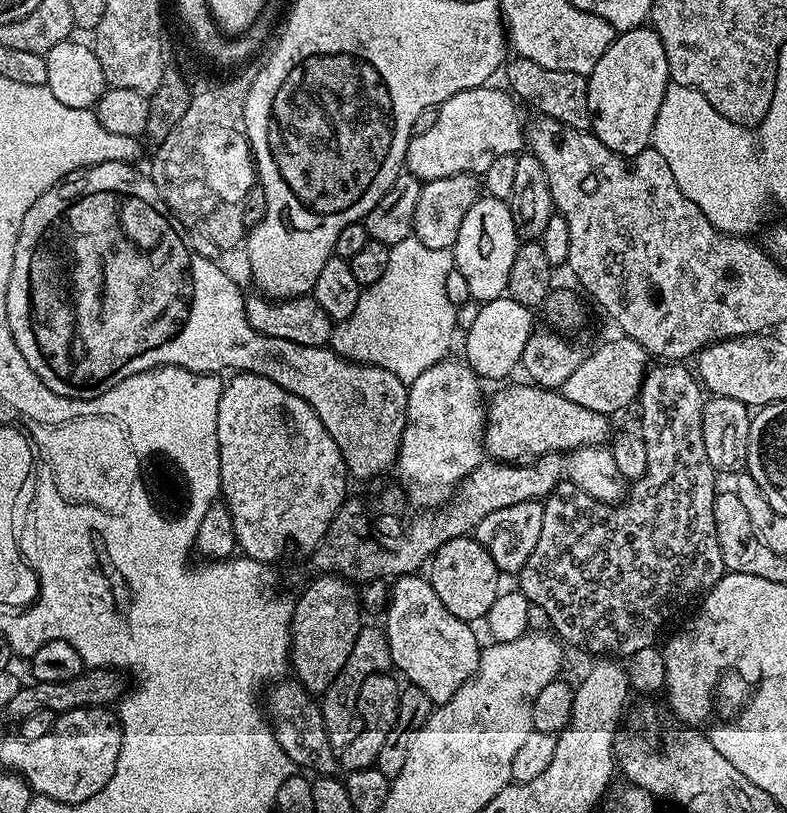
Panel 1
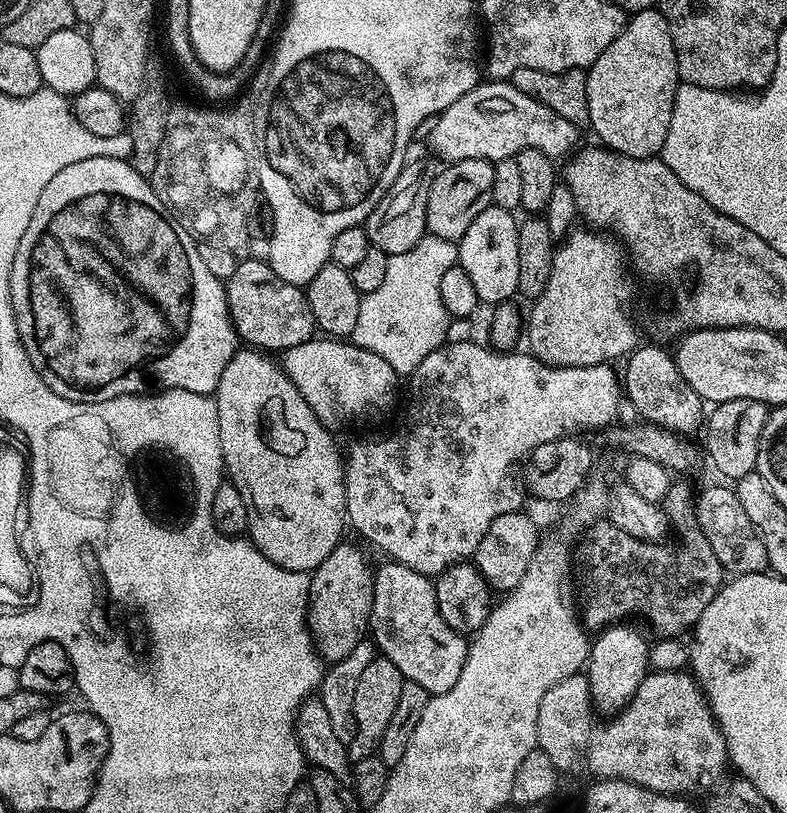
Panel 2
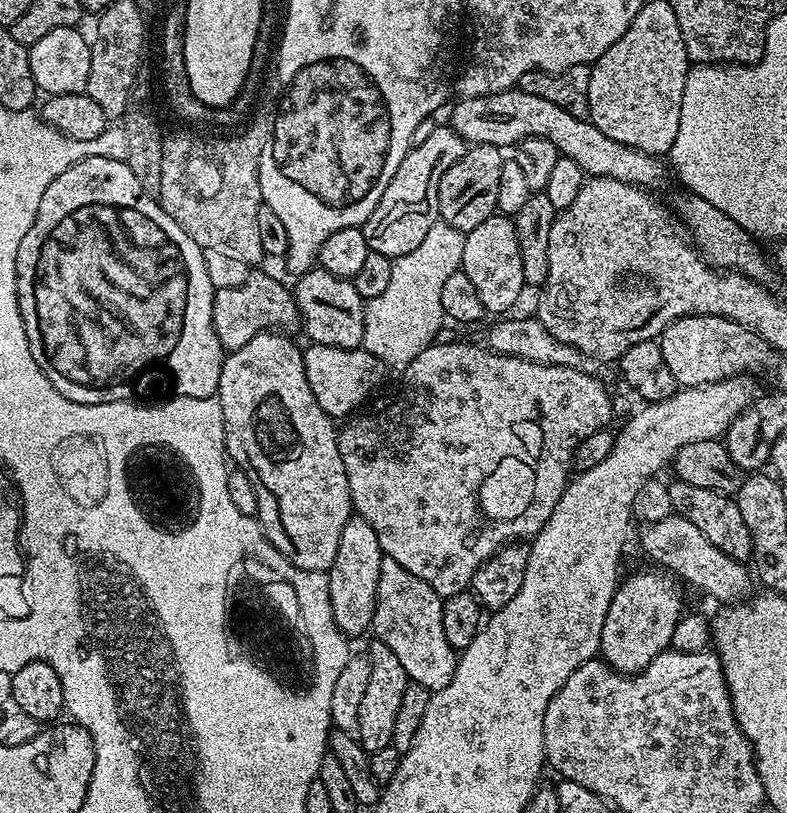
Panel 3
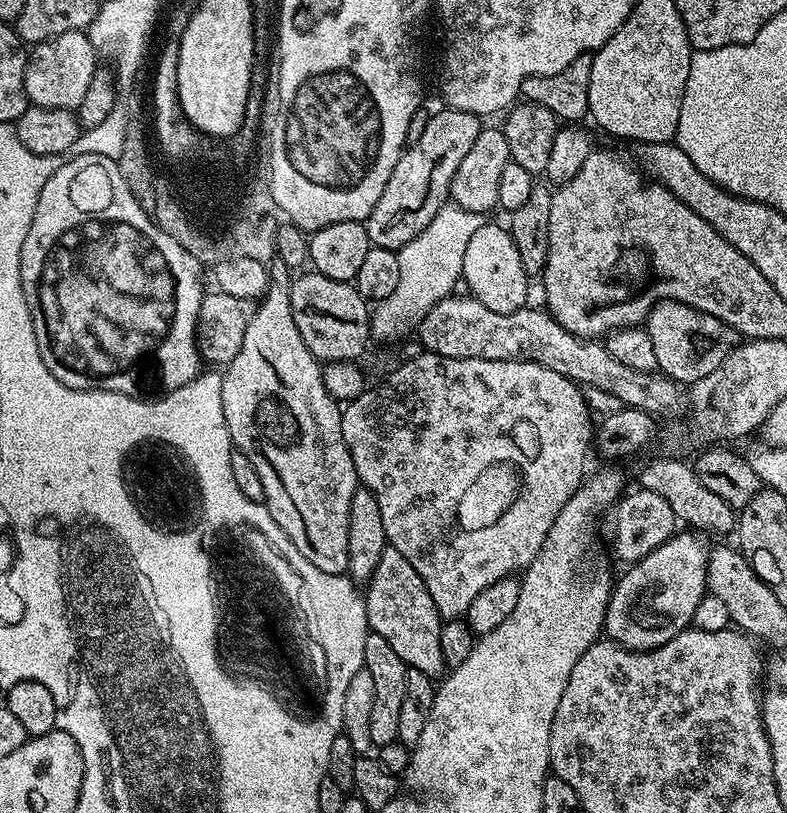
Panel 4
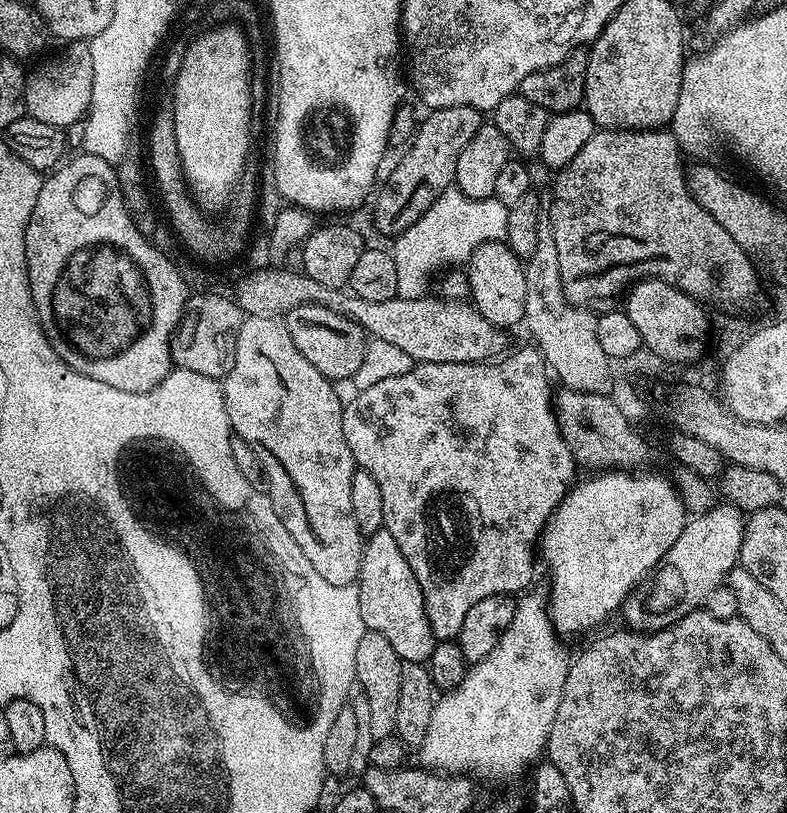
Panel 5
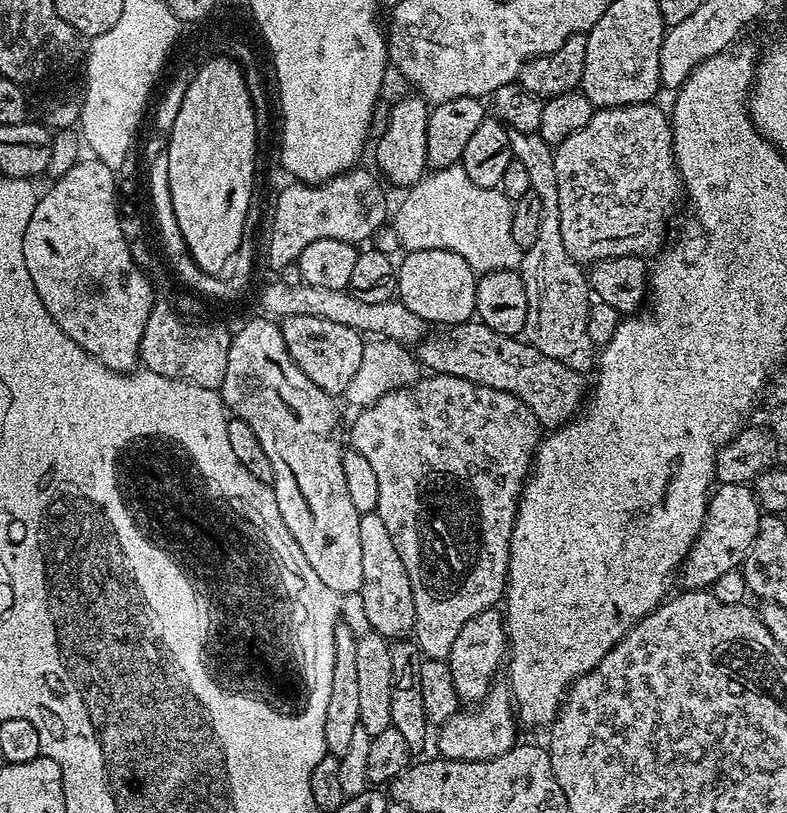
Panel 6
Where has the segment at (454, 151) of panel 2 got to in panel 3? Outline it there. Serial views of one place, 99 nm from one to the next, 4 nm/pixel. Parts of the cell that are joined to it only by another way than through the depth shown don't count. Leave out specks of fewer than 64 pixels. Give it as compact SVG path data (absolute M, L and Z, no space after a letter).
M519 87L478 98L465 96L457 101L456 105L451 105L450 127L469 145L493 144L495 148L504 150L507 144L515 146L527 136L537 136L554 142L560 155L578 162L580 169L589 177L609 176L649 190L662 187L668 176L670 180L669 165L661 157L622 146L622 142L606 138L606 134L602 134L602 130L598 130L591 120L574 118L574 114L566 114L562 106L554 106L554 102L546 102L546 98L538 98L535 94L526 94Z

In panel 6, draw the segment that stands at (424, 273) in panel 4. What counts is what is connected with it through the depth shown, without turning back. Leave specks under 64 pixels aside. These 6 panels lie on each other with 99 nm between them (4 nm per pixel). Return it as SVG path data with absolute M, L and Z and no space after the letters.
M463 163L451 164L445 168L437 168L429 171L427 175L417 181L416 184L410 188L407 193L408 197L400 204L400 209L395 209L394 218L396 214L396 236L400 239L402 249L408 252L430 250L448 250L453 251L454 254L460 254L462 258L466 260L477 274L483 274L485 272L494 272L498 268L511 268L513 270L519 269L520 257L522 249L518 246L518 242L514 242L514 230L512 229L512 205L513 201L509 200L499 188L483 188L482 186L474 186L474 182L470 182L470 174L466 174Z

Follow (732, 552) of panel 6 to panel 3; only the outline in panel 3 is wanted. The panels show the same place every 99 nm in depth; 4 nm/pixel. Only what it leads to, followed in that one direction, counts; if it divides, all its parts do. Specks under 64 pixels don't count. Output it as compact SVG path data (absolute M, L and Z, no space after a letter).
M652 571L656 572L636 572L619 581L610 610L606 610L606 622L602 622L599 655L615 672L626 676L635 676L648 668L658 654L669 651L674 626L678 626L682 615L677 581L667 571Z

